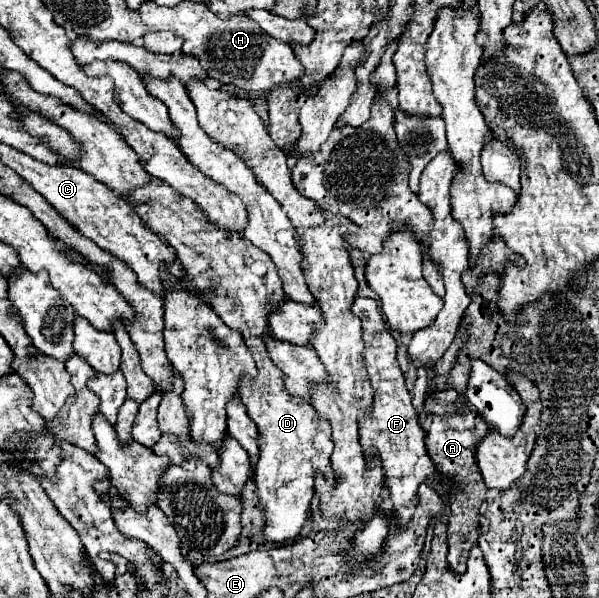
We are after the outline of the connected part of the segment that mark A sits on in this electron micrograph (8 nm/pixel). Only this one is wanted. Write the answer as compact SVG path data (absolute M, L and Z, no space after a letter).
M438 384L438 390L432 392L424 402L424 412L420 414L420 426L426 430L426 448L436 462L438 472L452 478L460 490L460 494L452 494L450 498L450 522L448 522L448 566L456 574L464 574L466 560L474 544L478 544L478 528L480 528L480 506L486 500L486 486L480 478L480 470L476 466L476 446L484 434L490 432L488 424L470 410L466 404L462 410L454 410L452 402L456 400L454 390L444 390L444 384Z

